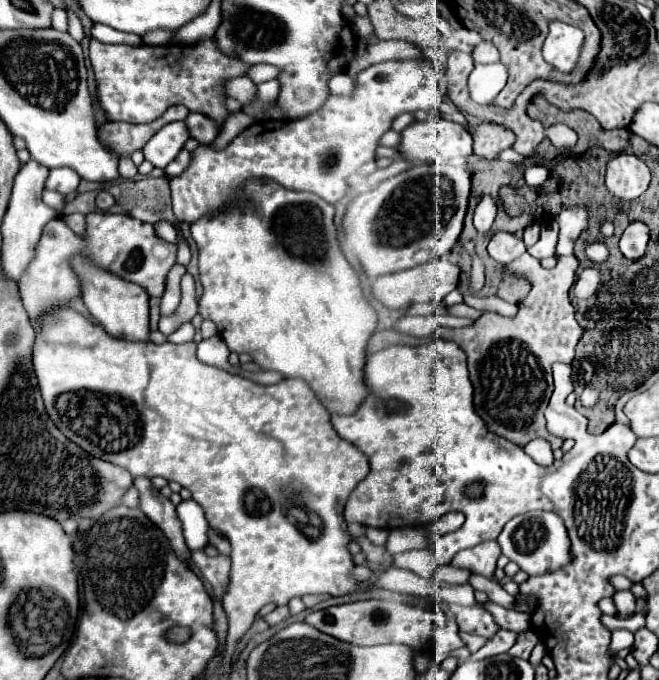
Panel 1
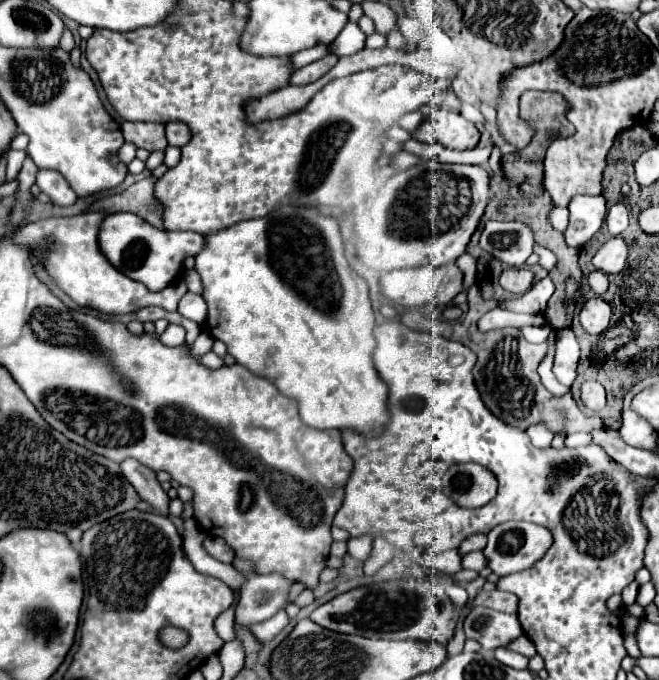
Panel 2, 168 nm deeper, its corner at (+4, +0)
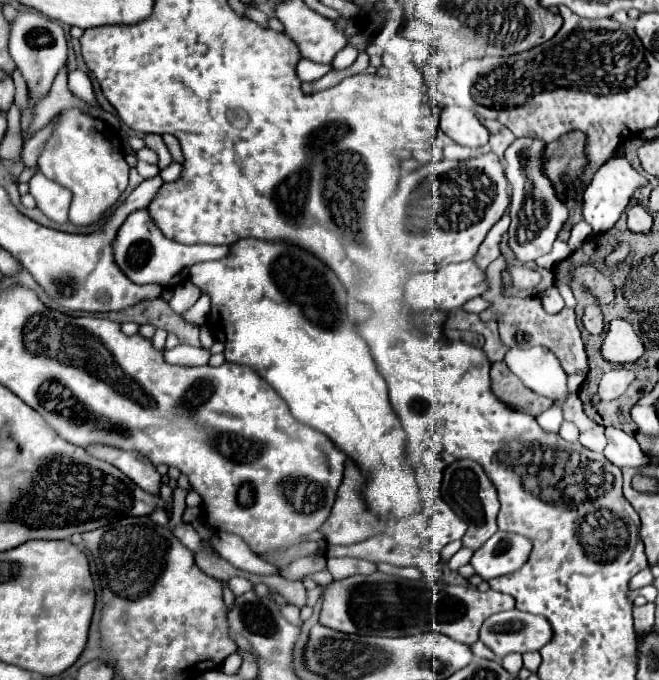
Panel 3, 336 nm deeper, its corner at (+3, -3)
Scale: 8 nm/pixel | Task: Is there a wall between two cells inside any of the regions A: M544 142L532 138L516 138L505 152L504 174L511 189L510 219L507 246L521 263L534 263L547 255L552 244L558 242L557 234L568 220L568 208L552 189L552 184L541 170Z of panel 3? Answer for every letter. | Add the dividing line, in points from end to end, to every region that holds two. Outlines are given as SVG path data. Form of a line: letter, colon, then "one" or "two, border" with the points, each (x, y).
A: one

